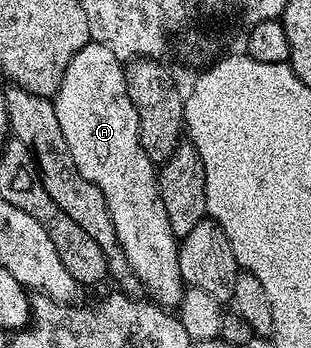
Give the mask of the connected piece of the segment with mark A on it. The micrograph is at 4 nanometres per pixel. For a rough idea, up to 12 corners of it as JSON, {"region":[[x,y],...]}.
{"region":[[73,56],[53,101],[73,164],[158,305],[185,289],[124,63]]}

